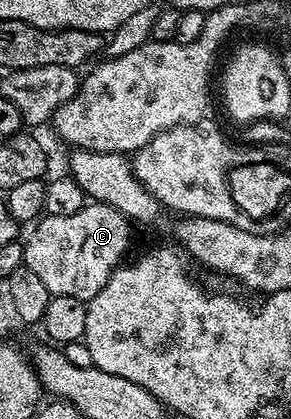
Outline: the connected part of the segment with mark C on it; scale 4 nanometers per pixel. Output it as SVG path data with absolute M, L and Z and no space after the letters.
M90 201L82 210L75 212L75 216L51 216L45 214L32 227L29 239L24 239L25 261L23 265L31 268L40 280L43 280L44 287L48 288L52 295L75 296L80 302L90 302L107 284L107 280L117 267L122 265L125 253L129 250L129 226L130 219L102 202Z

